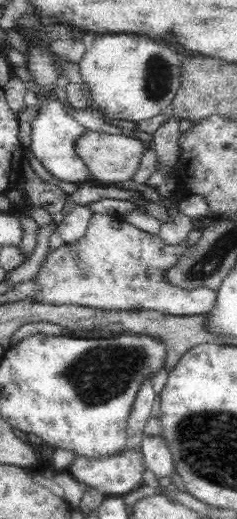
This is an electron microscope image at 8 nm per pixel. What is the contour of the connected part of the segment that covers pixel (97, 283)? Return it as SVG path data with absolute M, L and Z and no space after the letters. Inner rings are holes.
M94 213L81 239L46 255L43 267L37 271L41 291L31 300L54 306L145 309L170 316L207 315L214 308L217 292L207 287L185 291L163 280L163 273L185 252L185 241L171 246L159 235L149 235L119 215Z

